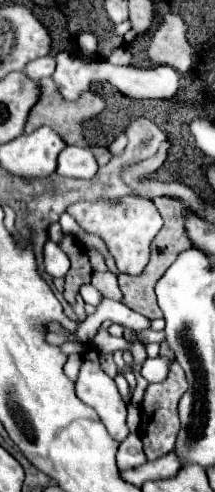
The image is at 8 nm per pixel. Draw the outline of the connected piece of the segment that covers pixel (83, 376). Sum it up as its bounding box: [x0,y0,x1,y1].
[76,346,130,443]

